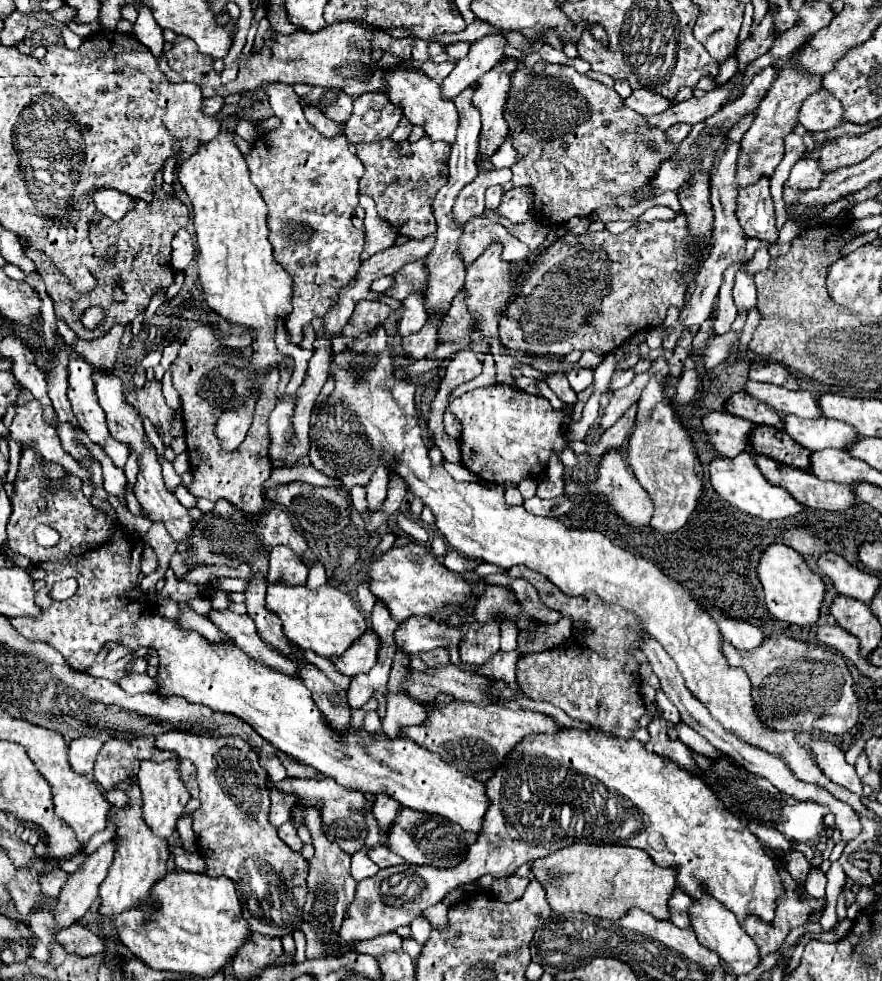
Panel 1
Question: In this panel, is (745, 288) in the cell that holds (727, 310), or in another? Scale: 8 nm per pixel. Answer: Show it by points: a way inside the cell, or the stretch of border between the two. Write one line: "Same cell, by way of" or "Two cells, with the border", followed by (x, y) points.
Two cells, with the border (739, 311), (733, 299), (733, 289), (735, 286), (735, 275), (737, 269), (740, 269), (741, 263)

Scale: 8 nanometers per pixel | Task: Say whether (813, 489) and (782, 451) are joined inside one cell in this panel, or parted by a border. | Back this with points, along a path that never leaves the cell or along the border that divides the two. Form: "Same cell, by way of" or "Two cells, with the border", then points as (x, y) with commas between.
Two cells, with the border (755, 455), (768, 456), (768, 458), (772, 458), (772, 460), (777, 460), (782, 464), (792, 466), (792, 468), (801, 468), (802, 470), (808, 470)

